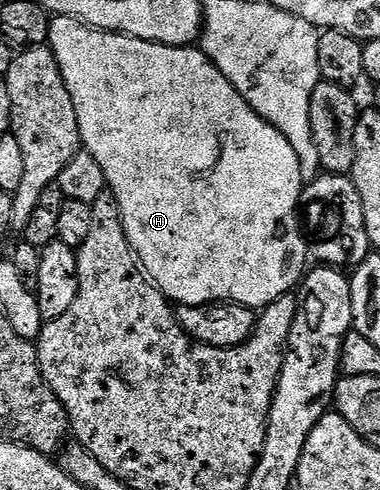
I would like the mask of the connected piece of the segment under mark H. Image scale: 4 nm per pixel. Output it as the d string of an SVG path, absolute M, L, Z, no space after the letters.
M54 16L49 22L49 39L48 48L53 50L55 59L59 63L59 71L65 80L67 91L71 91L71 103L75 103L75 115L79 119L79 131L81 132L81 144L84 152L90 153L95 159L95 163L99 163L99 167L103 167L103 175L105 176L105 184L108 192L115 195L115 199L119 203L119 211L123 219L123 231L127 235L127 239L133 248L133 254L137 260L141 262L141 268L150 281L169 298L170 302L177 305L212 305L214 303L232 303L235 305L246 305L254 311L264 310L266 307L272 306L273 302L278 301L284 293L293 293L298 288L299 282L302 280L303 274L306 272L305 257L307 261L307 237L303 232L302 222L299 220L299 206L301 204L301 191L303 188L303 180L301 181L301 172L303 166L299 156L299 151L295 147L291 147L291 143L285 138L281 132L275 127L271 127L271 123L267 123L263 118L250 107L247 99L243 99L243 95L239 95L239 91L235 91L235 87L231 87L231 83L223 75L223 71L219 71L219 67L215 67L215 63L211 63L211 59L206 53L201 52L197 47L186 47L183 45L160 45L159 43L151 43L143 39L131 39L124 37L121 33L108 33L102 29L92 29L89 25L80 25L75 19L67 19L66 17Z

